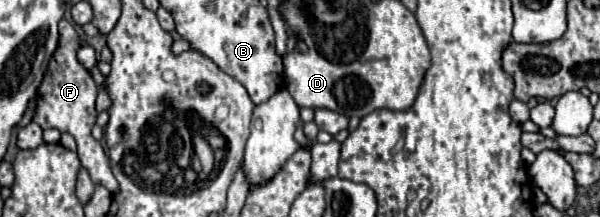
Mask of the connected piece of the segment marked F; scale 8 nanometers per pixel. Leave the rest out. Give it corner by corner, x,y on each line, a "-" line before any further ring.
66,19
60,21
60,41
58,41
58,49
54,51
50,63
48,63
48,71
44,75
44,81
38,89
38,97
36,97
36,115
32,117
32,121
36,121
42,129
58,129
58,131
68,131
78,145
78,157
82,161
82,165
88,169
92,183
100,183
104,185
112,195
118,193
118,181
110,171
110,161
102,149
102,145
92,137
92,127
96,123
96,95
98,95
98,87
90,75
90,71
78,61
76,53
80,47
88,45
86,41
80,39
80,35
76,33
74,25

